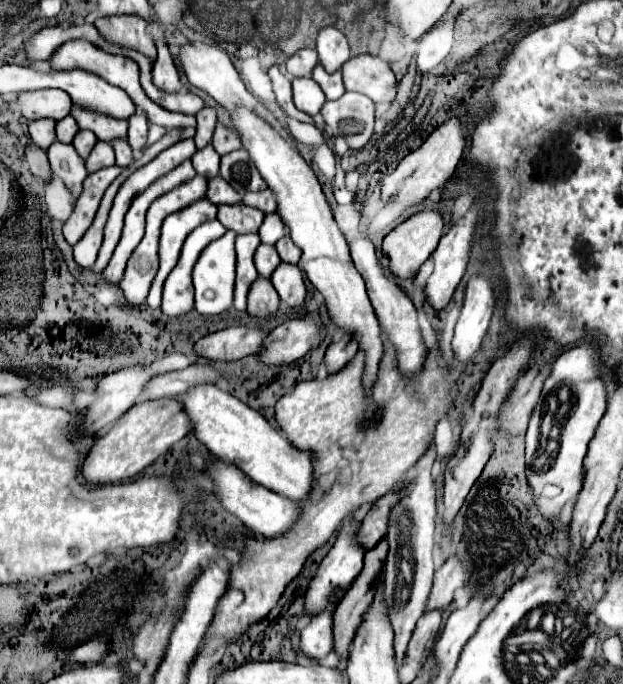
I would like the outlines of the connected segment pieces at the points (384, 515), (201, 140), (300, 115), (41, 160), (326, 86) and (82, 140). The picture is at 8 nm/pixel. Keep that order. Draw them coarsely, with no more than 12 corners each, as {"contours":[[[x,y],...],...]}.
{"contours":[[[405,489],[379,497],[357,533],[365,549],[385,537],[389,513]],[[201,109],[197,117],[195,143],[203,149],[211,143],[215,109]],[[277,65],[269,69],[277,103],[297,121],[313,121],[291,99],[291,79]],[[27,151],[25,157],[35,177],[51,179],[45,151]],[[321,65],[313,69],[313,79],[327,99],[345,93],[341,71],[325,73]],[[79,131],[73,147],[83,159],[91,153],[97,137],[91,131]]]}

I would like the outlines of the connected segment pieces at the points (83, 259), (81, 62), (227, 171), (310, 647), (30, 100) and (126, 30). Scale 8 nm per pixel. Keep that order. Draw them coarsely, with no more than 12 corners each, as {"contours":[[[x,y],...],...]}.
{"contours":[[[123,173],[101,199],[91,229],[73,247],[81,267],[93,267]],[[67,41],[53,69],[87,69],[125,93],[165,129],[193,127],[195,117],[169,113],[139,85],[139,65],[89,41]],[[245,149],[221,157],[221,177],[241,195],[267,187]],[[335,591],[329,605],[301,631],[301,649],[323,659],[335,645],[333,613],[341,601]],[[61,89],[19,93],[13,109],[33,119],[63,119],[71,111]],[[139,15],[95,21],[99,33],[155,59],[147,21]]]}

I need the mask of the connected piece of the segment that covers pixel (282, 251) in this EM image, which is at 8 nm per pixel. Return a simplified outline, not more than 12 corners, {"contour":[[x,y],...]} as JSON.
{"contour":[[291,237],[277,241],[277,253],[287,263],[301,259],[301,249]]}

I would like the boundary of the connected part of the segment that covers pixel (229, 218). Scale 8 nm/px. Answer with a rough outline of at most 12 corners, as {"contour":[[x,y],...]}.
{"contour":[[245,203],[219,205],[217,219],[235,233],[255,233],[263,213]]}

